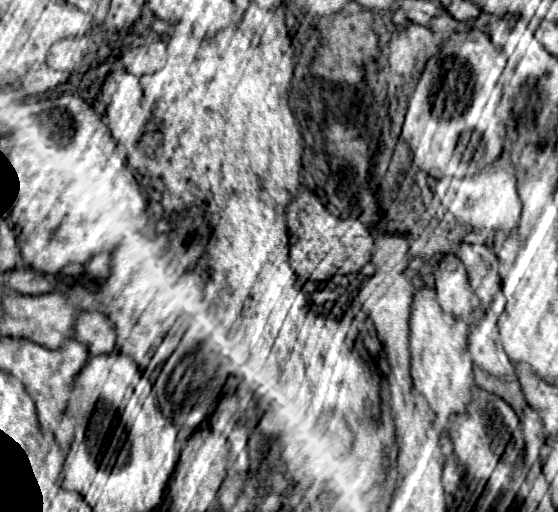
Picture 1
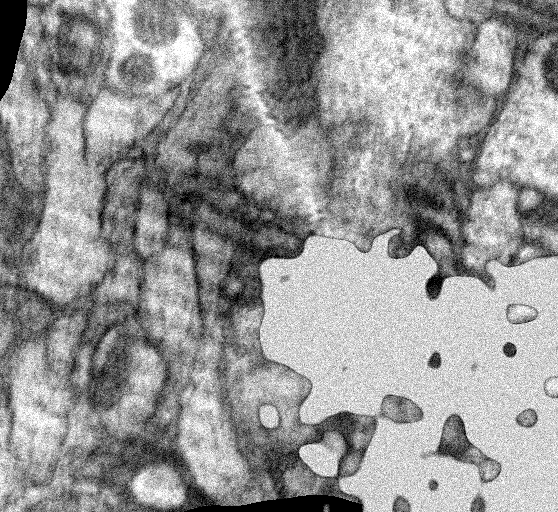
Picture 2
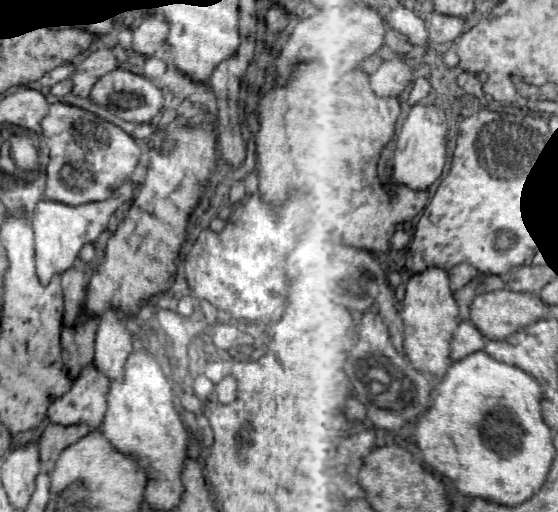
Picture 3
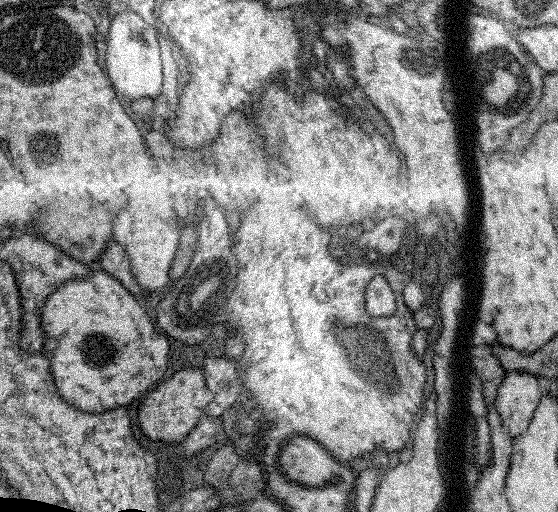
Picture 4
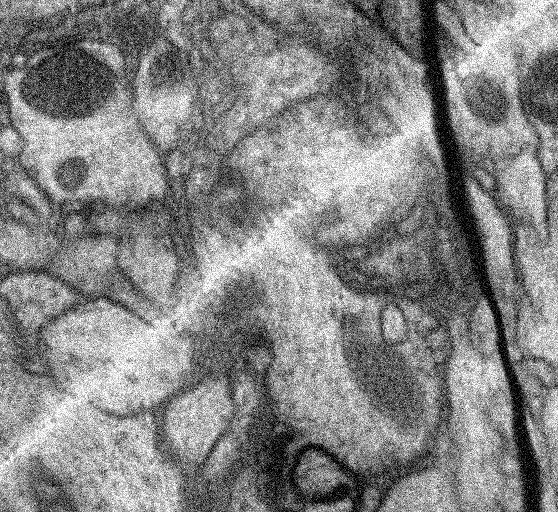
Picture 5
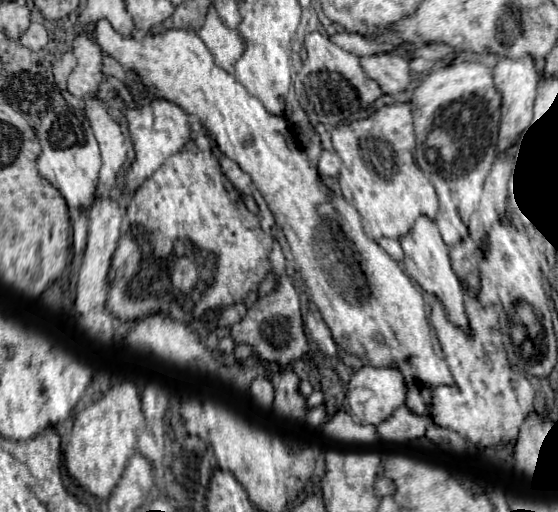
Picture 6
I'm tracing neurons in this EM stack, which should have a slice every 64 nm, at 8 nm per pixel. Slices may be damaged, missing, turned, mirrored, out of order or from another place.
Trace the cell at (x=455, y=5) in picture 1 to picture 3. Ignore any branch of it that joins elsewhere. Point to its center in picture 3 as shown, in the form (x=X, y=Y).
(x=54, y=76)

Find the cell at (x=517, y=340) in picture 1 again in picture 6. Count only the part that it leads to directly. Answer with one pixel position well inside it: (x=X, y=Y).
(x=490, y=401)

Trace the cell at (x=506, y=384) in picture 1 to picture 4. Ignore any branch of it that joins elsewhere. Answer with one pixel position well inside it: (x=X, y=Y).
(x=487, y=367)

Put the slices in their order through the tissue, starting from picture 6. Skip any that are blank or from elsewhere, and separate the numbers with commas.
6, 5, 4, 3, 2, 1

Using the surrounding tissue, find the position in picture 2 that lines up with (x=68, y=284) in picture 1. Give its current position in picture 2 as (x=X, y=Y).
(x=554, y=213)

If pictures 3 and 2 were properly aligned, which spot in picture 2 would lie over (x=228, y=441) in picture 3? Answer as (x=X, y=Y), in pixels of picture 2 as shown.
(x=245, y=345)

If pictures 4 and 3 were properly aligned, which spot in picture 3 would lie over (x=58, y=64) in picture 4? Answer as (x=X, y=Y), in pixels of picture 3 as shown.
(x=491, y=165)

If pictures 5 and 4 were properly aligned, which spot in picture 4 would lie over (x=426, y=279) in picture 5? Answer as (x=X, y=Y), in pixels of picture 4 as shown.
(x=416, y=253)

